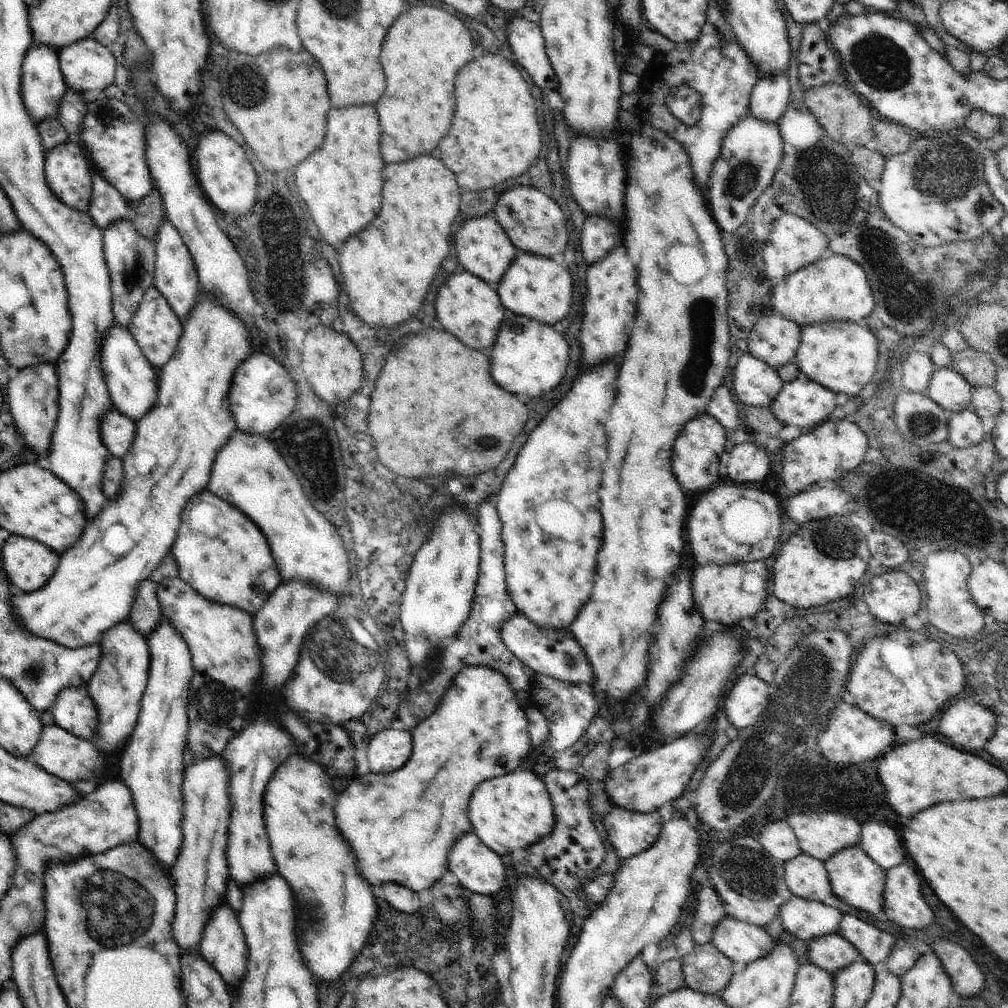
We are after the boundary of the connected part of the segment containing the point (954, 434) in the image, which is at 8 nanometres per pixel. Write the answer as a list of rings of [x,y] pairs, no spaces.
[[[968,407],[951,412],[948,418],[948,440],[956,448],[968,448],[984,440],[982,419]]]

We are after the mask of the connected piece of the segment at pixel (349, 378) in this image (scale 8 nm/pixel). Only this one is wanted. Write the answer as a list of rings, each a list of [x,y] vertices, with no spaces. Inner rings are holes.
[[[314,326],[306,334],[301,348],[302,370],[320,400],[326,404],[344,404],[358,392],[363,378],[362,355],[350,336],[332,326]]]

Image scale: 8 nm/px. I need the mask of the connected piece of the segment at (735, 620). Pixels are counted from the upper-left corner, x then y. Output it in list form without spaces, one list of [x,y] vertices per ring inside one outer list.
[[[764,561],[739,562],[738,564],[696,565],[692,570],[691,589],[694,606],[698,608],[704,622],[718,622],[723,627],[738,626],[741,620],[754,618],[764,606],[768,596],[768,568]]]

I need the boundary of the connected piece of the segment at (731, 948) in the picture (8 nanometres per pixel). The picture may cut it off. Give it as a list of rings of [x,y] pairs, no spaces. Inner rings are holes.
[[[728,916],[714,928],[712,943],[732,962],[744,962],[747,965],[766,958],[776,946],[776,941],[765,927]]]

